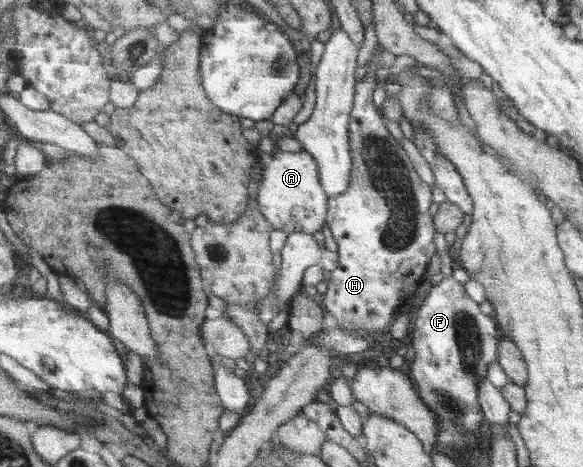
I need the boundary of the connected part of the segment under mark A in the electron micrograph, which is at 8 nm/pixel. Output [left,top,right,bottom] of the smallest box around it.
[257,148,329,235]

